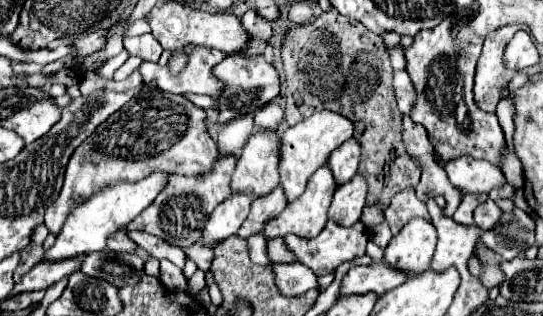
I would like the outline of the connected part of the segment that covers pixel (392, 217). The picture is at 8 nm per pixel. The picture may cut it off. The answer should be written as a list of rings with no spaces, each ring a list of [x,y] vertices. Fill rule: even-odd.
[[[407,187],[405,191],[399,191],[397,195],[393,195],[387,207],[387,221],[391,225],[393,235],[397,235],[401,227],[413,217],[429,217],[429,213],[425,209],[425,203],[421,203],[415,197],[415,189]]]

